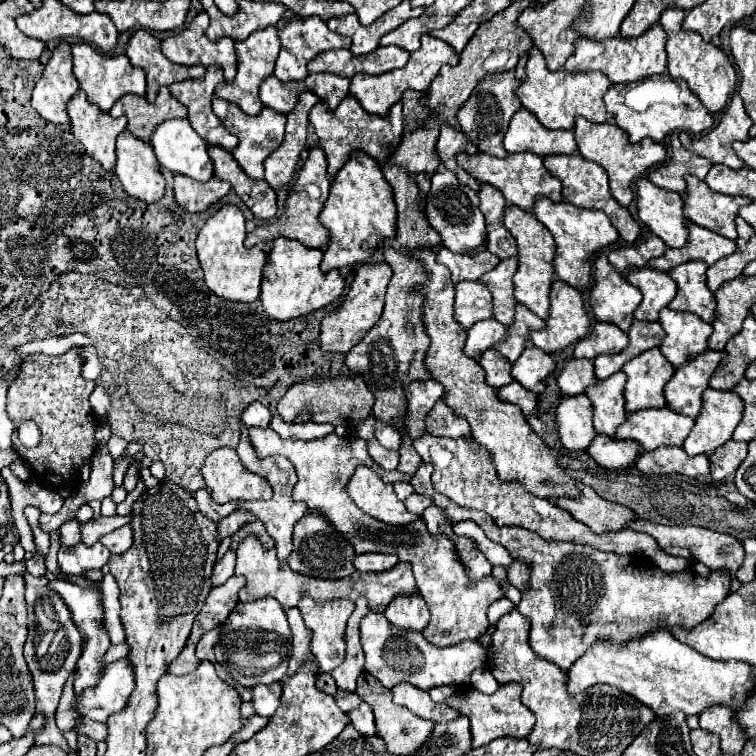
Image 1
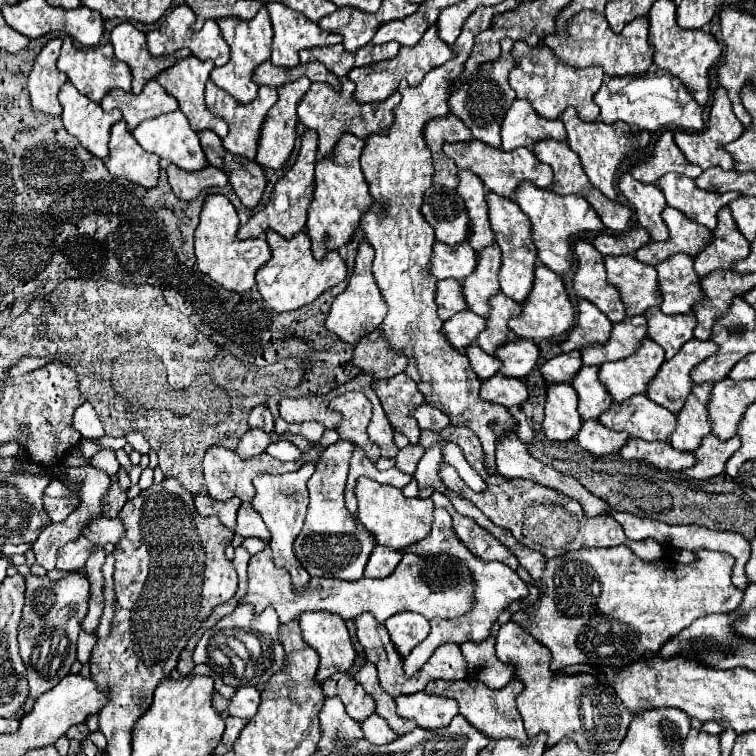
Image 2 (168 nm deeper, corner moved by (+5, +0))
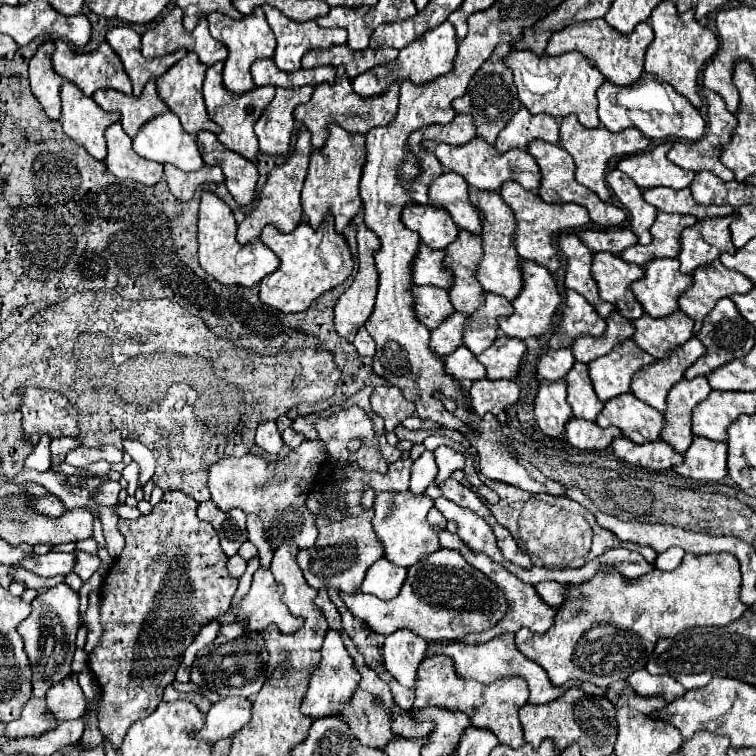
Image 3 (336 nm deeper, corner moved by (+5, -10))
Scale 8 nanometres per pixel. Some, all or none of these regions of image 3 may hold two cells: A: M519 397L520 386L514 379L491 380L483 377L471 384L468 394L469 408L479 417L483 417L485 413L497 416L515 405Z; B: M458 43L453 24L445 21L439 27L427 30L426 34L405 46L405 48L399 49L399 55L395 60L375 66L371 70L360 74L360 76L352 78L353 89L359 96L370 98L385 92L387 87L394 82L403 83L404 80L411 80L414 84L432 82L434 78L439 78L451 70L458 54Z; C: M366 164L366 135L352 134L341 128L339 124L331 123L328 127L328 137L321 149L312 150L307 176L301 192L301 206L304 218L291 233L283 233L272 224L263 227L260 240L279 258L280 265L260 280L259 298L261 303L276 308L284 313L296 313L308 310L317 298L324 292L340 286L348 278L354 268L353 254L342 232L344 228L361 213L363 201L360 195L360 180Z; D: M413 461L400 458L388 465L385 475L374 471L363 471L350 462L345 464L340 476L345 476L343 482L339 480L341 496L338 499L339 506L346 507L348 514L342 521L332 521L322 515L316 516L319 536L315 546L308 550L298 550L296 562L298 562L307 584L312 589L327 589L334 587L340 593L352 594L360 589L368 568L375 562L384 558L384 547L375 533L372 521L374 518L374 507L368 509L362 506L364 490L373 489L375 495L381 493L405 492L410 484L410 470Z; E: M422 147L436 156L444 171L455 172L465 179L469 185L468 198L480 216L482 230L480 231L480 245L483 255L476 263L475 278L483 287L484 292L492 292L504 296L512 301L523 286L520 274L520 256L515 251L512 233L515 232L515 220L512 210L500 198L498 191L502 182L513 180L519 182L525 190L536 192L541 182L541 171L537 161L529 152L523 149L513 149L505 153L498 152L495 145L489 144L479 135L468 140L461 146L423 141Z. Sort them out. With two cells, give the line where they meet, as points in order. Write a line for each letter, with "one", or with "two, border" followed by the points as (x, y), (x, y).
A: one
B: one
C: two, border (304, 217), (312, 226), (317, 226), (326, 214), (330, 214), (334, 227), (341, 233)
D: one
E: two, border (469, 187), (490, 189), (497, 192)

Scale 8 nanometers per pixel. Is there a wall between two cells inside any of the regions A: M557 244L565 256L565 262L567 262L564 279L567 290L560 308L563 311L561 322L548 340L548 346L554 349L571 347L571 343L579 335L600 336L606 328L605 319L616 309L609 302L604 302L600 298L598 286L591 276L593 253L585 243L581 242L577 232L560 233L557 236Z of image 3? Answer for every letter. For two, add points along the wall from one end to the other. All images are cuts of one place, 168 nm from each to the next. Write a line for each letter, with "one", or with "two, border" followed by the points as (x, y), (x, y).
A: two, border (567, 289), (570, 288), (577, 291), (604, 319)

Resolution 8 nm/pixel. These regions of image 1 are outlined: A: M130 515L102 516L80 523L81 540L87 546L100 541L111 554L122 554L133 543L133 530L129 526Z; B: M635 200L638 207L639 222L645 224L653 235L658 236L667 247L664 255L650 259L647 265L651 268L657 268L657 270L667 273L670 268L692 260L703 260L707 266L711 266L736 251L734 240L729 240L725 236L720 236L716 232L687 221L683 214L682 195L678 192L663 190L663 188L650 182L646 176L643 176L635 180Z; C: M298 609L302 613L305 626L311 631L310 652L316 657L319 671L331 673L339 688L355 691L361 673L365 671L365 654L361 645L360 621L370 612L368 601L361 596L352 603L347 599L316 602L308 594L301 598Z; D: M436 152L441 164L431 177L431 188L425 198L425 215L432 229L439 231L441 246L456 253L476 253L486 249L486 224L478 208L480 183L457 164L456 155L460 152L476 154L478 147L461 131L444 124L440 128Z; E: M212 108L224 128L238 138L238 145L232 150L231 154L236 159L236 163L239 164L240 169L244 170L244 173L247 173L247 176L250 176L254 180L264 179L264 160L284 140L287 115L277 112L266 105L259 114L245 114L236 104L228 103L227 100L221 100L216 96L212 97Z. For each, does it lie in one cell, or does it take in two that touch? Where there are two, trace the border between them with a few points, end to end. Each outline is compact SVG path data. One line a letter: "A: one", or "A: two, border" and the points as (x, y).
A: two, border (128, 524), (116, 527), (106, 533), (100, 540)
B: two, border (687, 221), (685, 224), (687, 237), (684, 244), (675, 248), (667, 247)
C: two, border (355, 603), (345, 627), (345, 655), (341, 662), (330, 672)
D: two, border (441, 164), (447, 167), (459, 181), (477, 193)
E: one

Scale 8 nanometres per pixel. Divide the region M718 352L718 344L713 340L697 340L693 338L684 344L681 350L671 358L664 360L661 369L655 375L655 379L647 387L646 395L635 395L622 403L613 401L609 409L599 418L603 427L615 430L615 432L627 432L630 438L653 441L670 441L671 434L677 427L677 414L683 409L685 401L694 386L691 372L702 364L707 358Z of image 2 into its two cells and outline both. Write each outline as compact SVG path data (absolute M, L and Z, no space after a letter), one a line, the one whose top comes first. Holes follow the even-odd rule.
M693 338L671 360L664 360L650 387L647 387L646 395L655 404L677 415L694 386L691 372L717 352L718 344L713 340Z
M635 395L622 403L613 401L598 422L615 432L627 432L630 438L665 442L675 432L677 416L647 395Z

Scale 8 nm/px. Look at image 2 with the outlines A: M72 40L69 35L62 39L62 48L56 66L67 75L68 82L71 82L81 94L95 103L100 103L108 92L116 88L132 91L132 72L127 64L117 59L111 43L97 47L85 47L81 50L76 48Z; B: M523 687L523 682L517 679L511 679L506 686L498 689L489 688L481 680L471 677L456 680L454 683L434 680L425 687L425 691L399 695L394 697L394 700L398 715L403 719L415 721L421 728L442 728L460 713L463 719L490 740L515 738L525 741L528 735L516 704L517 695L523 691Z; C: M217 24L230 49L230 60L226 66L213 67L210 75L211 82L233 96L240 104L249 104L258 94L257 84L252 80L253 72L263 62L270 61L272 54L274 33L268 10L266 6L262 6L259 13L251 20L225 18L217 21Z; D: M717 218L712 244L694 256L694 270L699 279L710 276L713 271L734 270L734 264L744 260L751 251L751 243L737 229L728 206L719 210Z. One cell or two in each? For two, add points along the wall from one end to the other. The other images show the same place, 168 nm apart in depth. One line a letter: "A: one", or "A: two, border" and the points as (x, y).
A: one
B: two, border (424, 692), (451, 697), (457, 704), (459, 712)
C: one
D: one

